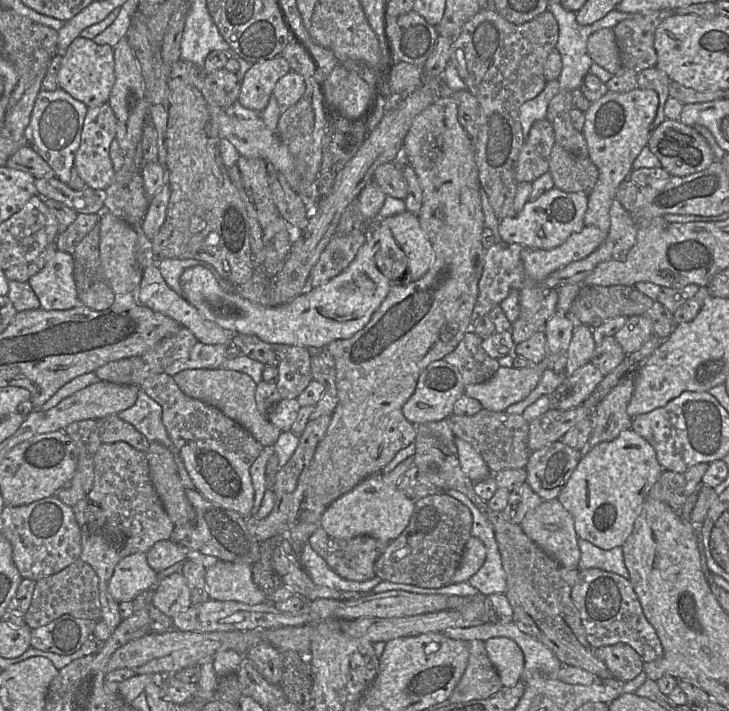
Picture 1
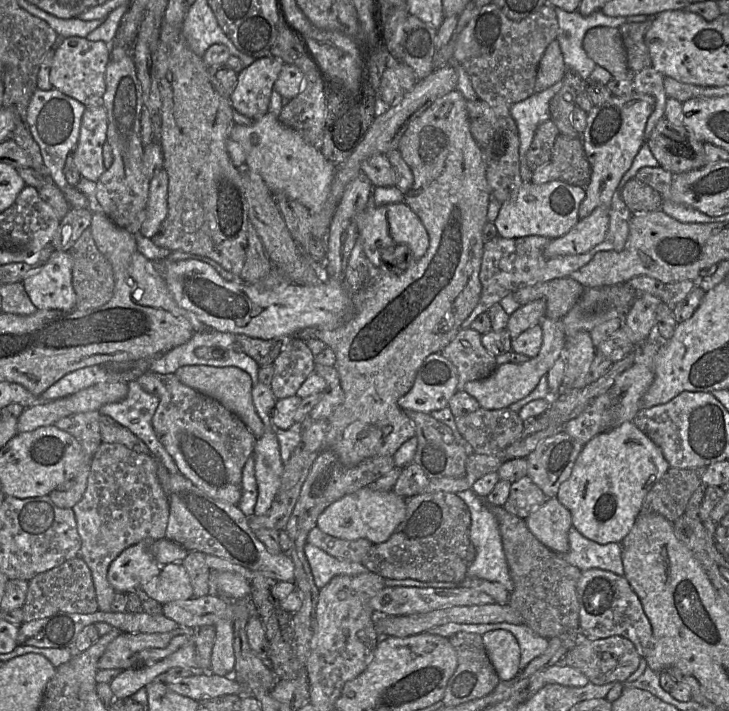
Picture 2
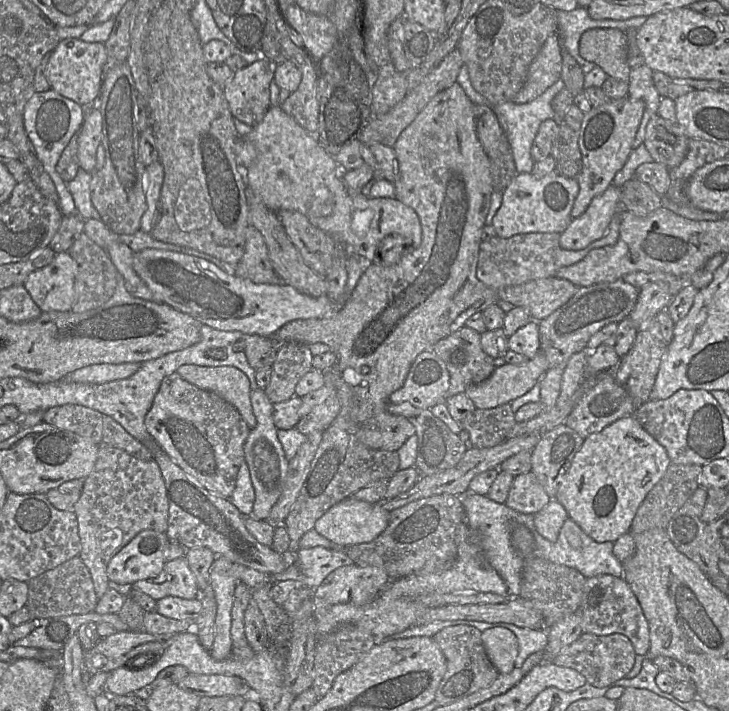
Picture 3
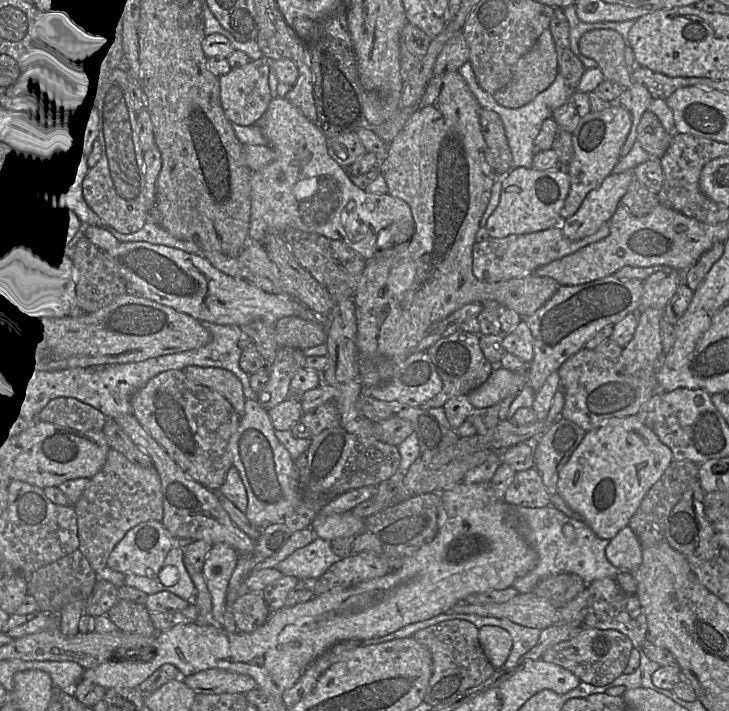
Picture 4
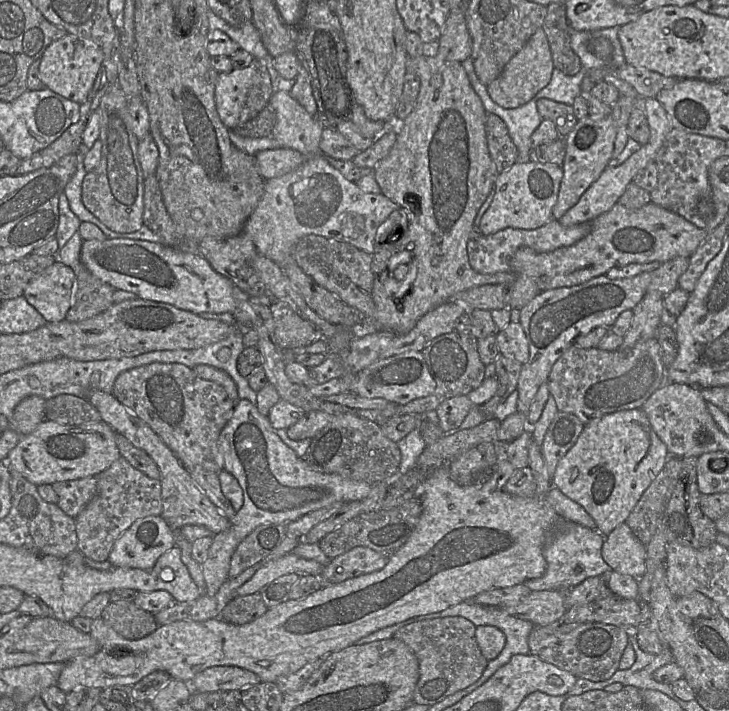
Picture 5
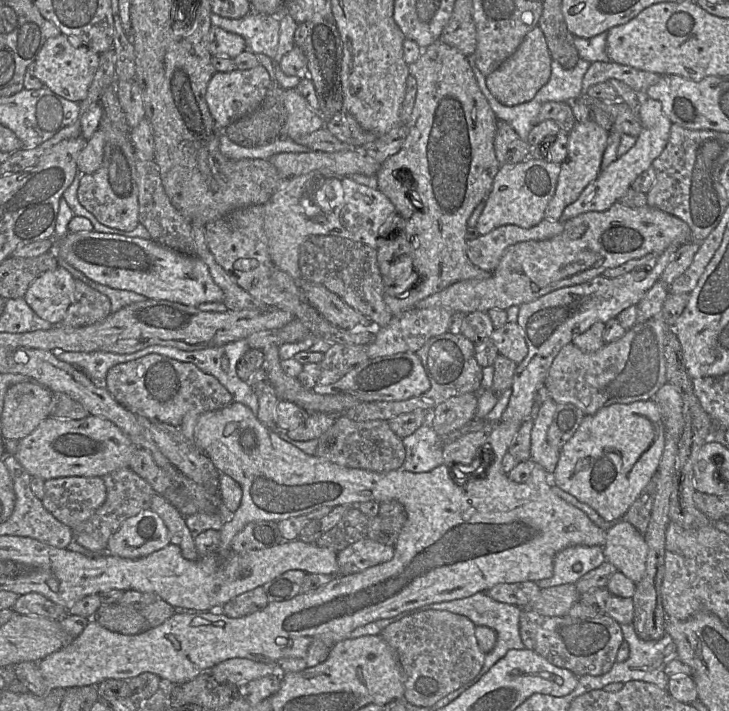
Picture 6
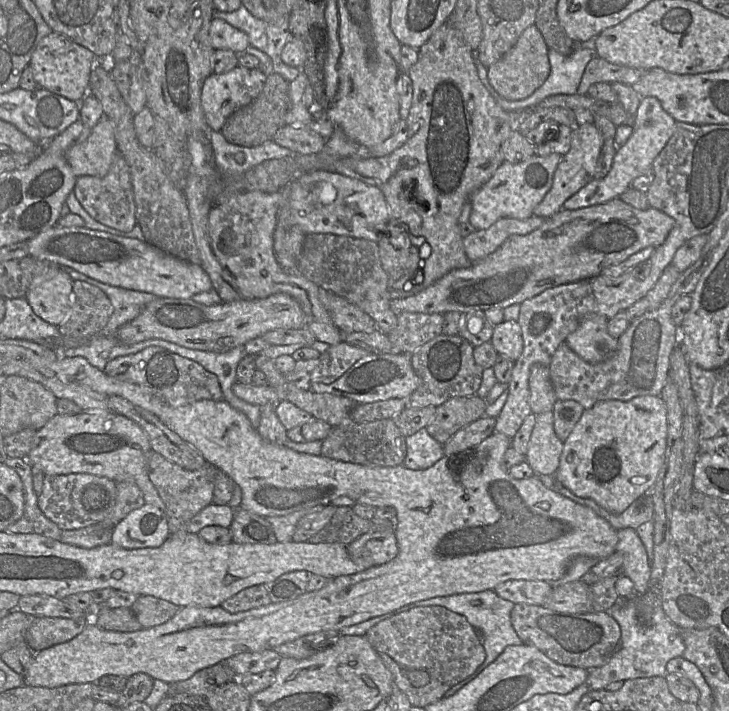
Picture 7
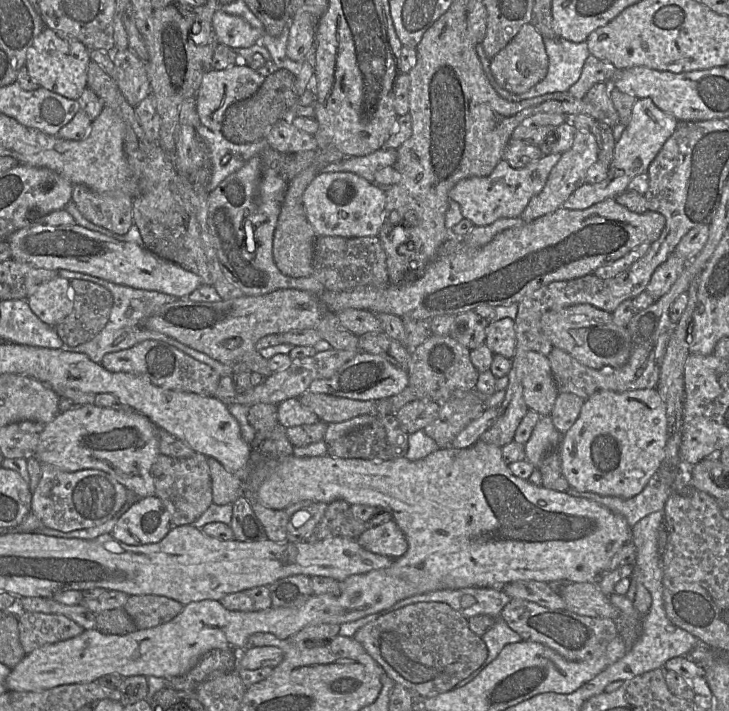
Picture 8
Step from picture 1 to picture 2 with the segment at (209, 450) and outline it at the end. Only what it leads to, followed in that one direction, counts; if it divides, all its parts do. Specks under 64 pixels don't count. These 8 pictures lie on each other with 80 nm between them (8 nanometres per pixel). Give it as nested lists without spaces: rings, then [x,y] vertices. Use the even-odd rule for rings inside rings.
[[[146,371],[137,381],[141,388],[159,398],[152,418],[152,426],[158,439],[173,458],[180,473],[195,486],[214,499],[237,505],[242,496],[242,470],[253,454],[257,438],[245,423],[217,400],[184,385],[174,374]]]

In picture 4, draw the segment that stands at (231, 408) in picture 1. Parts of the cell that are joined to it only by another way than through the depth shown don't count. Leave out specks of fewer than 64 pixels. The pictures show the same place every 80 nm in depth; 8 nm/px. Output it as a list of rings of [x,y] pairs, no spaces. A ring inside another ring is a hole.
[[[193,365],[184,368],[183,372],[191,381],[221,393],[240,416],[244,414],[246,397],[241,381],[233,372],[223,368]]]

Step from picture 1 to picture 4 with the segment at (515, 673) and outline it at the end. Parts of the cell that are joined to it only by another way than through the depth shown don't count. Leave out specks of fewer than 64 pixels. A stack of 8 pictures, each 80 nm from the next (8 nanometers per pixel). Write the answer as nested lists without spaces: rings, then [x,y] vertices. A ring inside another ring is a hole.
[[[485,625],[479,628],[478,638],[490,663],[496,669],[502,668],[512,649],[510,633],[499,626]]]

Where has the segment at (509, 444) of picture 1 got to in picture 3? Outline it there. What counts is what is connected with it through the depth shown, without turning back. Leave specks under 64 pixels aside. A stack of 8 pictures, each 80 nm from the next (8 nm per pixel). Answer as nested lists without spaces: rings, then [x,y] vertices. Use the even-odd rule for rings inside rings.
[[[506,403],[489,409],[476,408],[457,423],[469,433],[467,448],[489,448],[511,439],[509,431],[517,421],[511,404]]]

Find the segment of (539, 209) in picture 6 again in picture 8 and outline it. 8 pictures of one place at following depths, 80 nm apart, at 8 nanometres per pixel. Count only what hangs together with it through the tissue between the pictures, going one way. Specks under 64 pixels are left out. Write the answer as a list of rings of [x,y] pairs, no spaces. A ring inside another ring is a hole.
[[[562,153],[543,155],[523,168],[513,168],[503,158],[490,175],[459,181],[449,191],[449,198],[459,203],[463,217],[475,226],[487,226],[500,218],[520,217],[531,198],[545,186],[552,168],[560,160],[561,155]]]

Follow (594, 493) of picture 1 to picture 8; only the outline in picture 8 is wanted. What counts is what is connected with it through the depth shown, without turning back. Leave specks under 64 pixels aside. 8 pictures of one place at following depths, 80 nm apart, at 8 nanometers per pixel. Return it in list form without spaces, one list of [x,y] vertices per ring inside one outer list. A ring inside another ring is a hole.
[[[656,388],[625,392],[597,391],[584,401],[578,419],[562,436],[562,472],[570,487],[579,492],[629,499],[639,494],[657,476],[664,458],[666,443],[666,405]]]

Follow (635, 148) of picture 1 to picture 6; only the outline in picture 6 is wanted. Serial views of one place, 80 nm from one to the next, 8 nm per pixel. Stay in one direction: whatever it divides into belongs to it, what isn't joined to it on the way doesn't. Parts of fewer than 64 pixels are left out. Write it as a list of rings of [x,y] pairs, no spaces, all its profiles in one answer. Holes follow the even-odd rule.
[[[591,120],[577,122],[568,134],[568,152],[560,164],[561,170],[557,180],[555,193],[549,201],[544,213],[548,220],[561,220],[566,206],[577,200],[585,187],[594,181],[601,170],[601,161],[608,142],[609,131]]]

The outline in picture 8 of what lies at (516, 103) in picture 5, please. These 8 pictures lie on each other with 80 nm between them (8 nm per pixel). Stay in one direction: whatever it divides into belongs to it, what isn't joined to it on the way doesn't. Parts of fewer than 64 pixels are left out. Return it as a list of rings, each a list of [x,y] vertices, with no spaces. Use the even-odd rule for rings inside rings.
[[[530,22],[524,24],[517,35],[492,59],[490,69],[497,83],[514,94],[530,90],[547,75],[549,59],[541,33]]]

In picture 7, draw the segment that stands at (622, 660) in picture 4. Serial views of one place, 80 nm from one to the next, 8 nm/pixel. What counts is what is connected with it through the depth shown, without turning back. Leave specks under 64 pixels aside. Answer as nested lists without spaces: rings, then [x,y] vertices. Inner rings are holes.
[[[517,603],[511,611],[511,623],[523,643],[535,646],[561,665],[587,670],[604,665],[620,644],[621,630],[608,612],[564,614],[550,608]]]

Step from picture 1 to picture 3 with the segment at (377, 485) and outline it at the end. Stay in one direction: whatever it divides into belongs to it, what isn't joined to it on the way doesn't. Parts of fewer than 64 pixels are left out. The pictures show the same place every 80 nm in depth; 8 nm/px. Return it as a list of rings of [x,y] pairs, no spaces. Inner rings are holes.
[[[349,497],[324,513],[314,529],[338,547],[371,542],[387,527],[390,512],[378,503]]]

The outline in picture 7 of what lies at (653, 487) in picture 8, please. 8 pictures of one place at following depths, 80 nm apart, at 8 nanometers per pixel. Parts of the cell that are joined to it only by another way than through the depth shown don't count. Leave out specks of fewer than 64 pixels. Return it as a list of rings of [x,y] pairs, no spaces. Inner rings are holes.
[[[555,479],[555,486],[552,487],[552,490],[559,492],[563,496],[573,500],[578,504],[582,504],[584,506],[591,508],[597,515],[607,520],[610,523],[610,525],[617,531],[622,528],[632,528],[635,530],[644,522],[647,522],[653,519],[654,510],[653,510],[653,502],[650,497],[650,490],[649,490],[649,493],[644,494],[643,497],[634,501],[625,511],[623,511],[620,514],[614,514],[605,510],[590,498],[582,498],[579,496],[576,496],[571,490],[569,490],[568,488],[565,488],[561,483],[558,482],[556,484],[556,479]]]

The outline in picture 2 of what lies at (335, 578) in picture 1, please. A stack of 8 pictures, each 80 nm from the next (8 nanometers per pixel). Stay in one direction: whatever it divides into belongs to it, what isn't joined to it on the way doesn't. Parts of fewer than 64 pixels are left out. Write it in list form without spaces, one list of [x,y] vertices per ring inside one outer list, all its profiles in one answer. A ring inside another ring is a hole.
[[[309,543],[304,546],[304,553],[309,563],[315,586],[319,590],[337,575],[355,576],[369,572],[359,562],[335,558]]]

